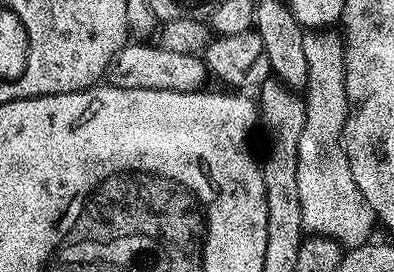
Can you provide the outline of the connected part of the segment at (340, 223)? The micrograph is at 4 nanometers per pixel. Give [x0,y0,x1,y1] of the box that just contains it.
[296,31,376,250]

